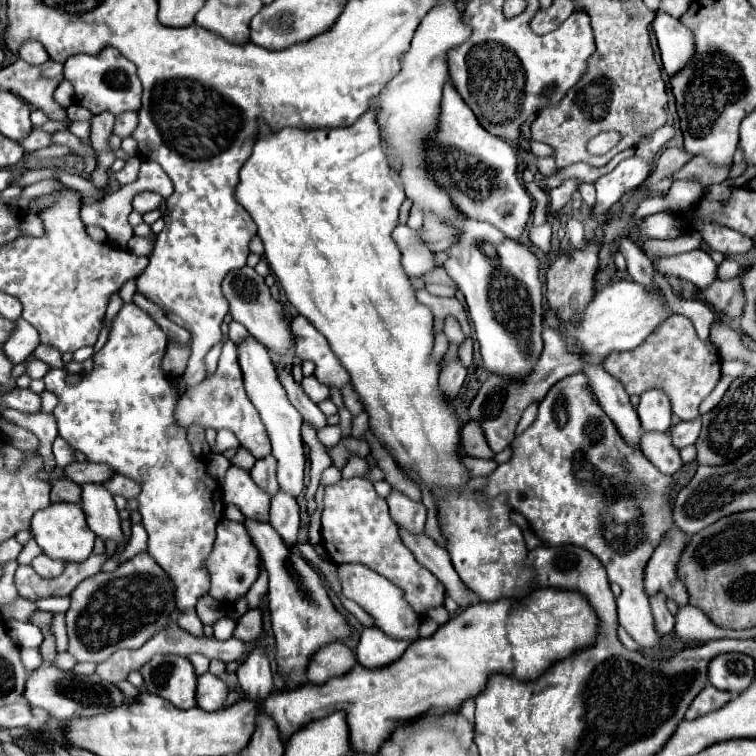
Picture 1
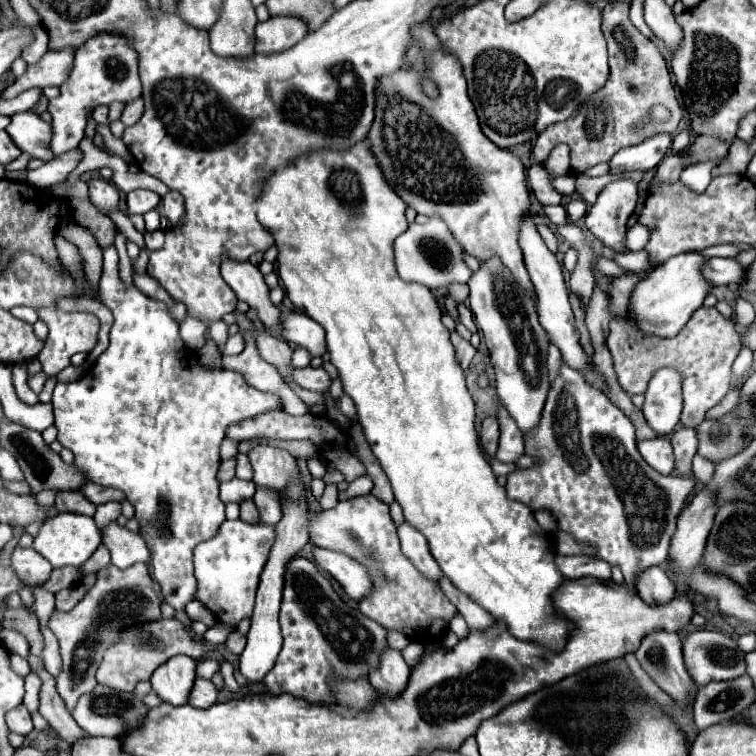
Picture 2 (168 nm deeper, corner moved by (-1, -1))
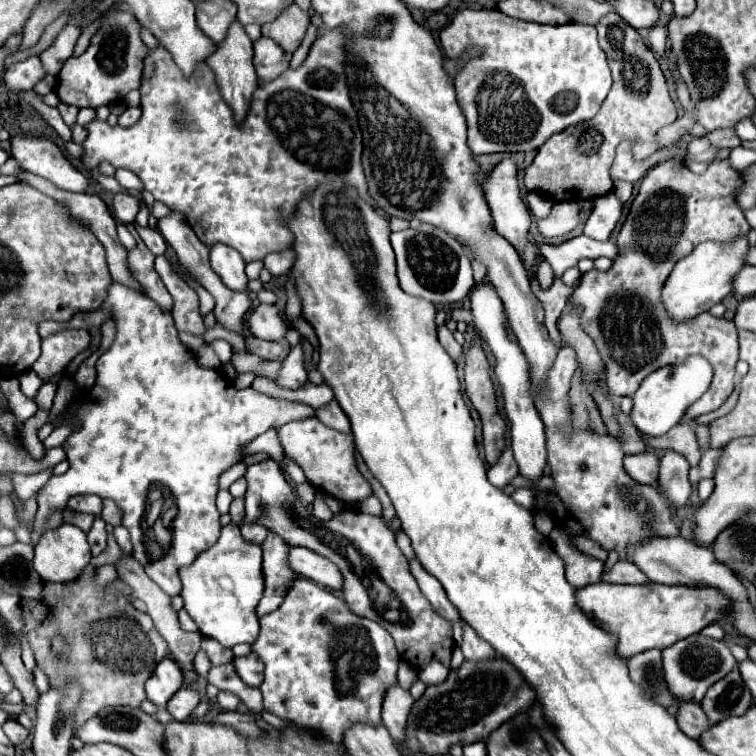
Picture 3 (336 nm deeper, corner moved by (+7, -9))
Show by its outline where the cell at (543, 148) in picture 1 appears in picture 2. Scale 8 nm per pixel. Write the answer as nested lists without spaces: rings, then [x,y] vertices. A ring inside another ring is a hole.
[[[565,144],[557,145],[543,163],[549,173],[566,175],[570,170],[569,147]]]

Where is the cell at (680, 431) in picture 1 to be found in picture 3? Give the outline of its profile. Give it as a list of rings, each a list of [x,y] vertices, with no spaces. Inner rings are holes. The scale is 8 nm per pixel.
[[[668,451],[660,459],[658,491],[676,509],[682,509],[688,505],[688,499],[690,499],[692,489],[694,489],[688,481],[688,469],[690,469],[688,461],[682,455],[676,455],[674,451]]]

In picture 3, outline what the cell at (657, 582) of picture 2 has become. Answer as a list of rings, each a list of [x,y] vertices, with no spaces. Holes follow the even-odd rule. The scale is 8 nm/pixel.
[[[622,559],[610,571],[602,575],[602,581],[606,583],[648,583],[648,579],[642,575],[642,571],[638,571],[638,567],[634,567],[634,563],[622,561]]]

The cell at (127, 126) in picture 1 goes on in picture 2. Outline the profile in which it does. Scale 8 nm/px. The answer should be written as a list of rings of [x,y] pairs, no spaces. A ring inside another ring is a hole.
[[[136,99],[134,103],[128,103],[128,105],[124,107],[120,121],[122,121],[126,127],[130,127],[130,125],[134,125],[134,123],[138,123],[138,121],[140,121],[142,113],[144,113],[144,105],[142,105],[142,99]]]

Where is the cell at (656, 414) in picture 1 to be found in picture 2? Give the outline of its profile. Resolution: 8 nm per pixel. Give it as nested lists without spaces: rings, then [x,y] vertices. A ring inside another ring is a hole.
[[[660,369],[648,383],[642,413],[658,435],[668,435],[680,421],[682,391],[680,375],[674,369]]]

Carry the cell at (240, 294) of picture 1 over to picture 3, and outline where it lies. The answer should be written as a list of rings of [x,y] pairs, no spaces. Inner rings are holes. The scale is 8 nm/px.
[[[214,243],[210,247],[210,265],[214,269],[216,275],[220,275],[222,283],[226,287],[230,287],[232,291],[246,291],[246,283],[248,283],[248,277],[244,273],[244,259],[242,255],[232,249],[232,247],[226,247],[222,243]]]

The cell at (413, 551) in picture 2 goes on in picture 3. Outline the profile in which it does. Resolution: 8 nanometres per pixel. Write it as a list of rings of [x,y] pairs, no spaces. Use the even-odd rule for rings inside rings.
[[[412,561],[412,563],[410,563],[410,571],[412,571],[412,575],[418,579],[418,585],[420,585],[424,597],[432,603],[434,611],[436,611],[438,615],[442,615],[446,621],[452,623],[454,639],[456,639],[456,645],[460,647],[460,645],[462,645],[462,619],[460,619],[458,609],[448,601],[448,597],[446,597],[446,593],[444,593],[444,589],[442,589],[442,583],[440,583],[436,577],[428,575],[428,571],[426,571],[418,561]]]

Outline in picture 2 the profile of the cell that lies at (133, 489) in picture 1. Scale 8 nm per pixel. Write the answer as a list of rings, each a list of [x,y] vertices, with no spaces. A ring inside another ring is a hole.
[[[86,483],[82,489],[82,495],[86,495],[86,499],[90,499],[94,505],[102,505],[108,501],[124,501],[126,495],[114,487],[104,487],[104,485],[96,485],[96,483]]]

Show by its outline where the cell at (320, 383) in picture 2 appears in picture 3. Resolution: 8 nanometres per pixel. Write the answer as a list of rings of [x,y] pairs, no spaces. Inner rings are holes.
[[[298,343],[290,349],[290,355],[282,361],[282,367],[276,375],[276,385],[286,389],[298,389],[308,381],[308,373],[304,369],[304,349]]]

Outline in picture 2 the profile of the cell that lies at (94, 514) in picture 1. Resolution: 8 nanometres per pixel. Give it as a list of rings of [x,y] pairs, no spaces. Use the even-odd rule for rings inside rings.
[[[116,521],[102,527],[102,543],[108,547],[112,555],[112,565],[116,565],[118,569],[126,569],[138,561],[150,561],[150,551],[142,535],[128,531]]]

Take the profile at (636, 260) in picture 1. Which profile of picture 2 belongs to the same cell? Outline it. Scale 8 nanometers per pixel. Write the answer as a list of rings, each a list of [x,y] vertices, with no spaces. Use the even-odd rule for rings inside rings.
[[[616,179],[608,183],[598,201],[588,209],[584,223],[606,247],[614,251],[626,249],[626,221],[638,203],[638,183],[632,179]]]

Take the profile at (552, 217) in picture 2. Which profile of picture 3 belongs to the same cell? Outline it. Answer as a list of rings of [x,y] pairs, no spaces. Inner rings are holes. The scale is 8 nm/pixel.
[[[530,191],[526,195],[526,201],[528,201],[530,211],[532,211],[532,215],[536,219],[544,219],[550,213],[550,209],[552,209],[552,199],[546,199],[546,195],[542,195],[538,191]]]

